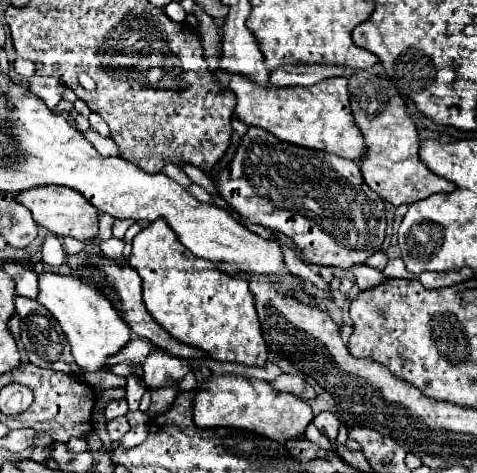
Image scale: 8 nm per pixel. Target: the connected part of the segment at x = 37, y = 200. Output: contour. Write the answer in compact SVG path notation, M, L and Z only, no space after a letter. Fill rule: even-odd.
M38 187L38 189L28 189L26 193L18 193L16 199L26 205L32 215L34 221L42 227L46 227L48 231L56 233L56 235L72 235L76 239L94 239L98 237L98 209L94 205L88 203L88 199L78 193L76 189L70 187Z

